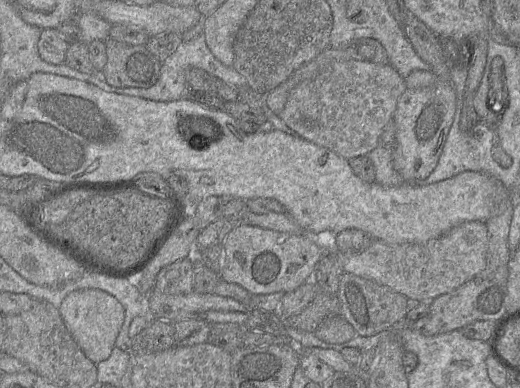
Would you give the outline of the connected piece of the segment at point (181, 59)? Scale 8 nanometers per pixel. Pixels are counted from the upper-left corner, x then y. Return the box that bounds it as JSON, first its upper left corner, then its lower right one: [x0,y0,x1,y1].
[108,22,247,102]

